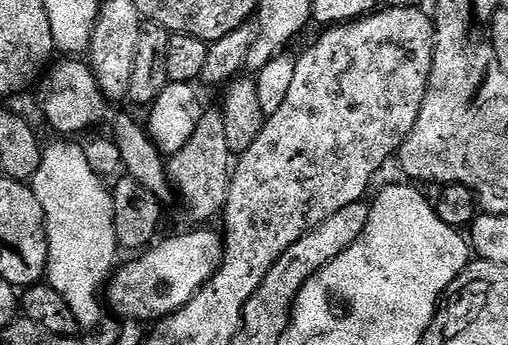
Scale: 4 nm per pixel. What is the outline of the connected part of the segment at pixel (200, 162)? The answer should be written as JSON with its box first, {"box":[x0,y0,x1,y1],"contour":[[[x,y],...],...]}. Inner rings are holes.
{"box":[166,110,234,225],"contour":[[[205,110],[196,127],[187,132],[185,141],[177,151],[170,155],[166,163],[166,170],[171,183],[180,194],[188,215],[193,224],[204,225],[207,219],[212,219],[223,212],[234,170],[234,156],[230,145],[226,142],[226,121],[223,110]]]}

